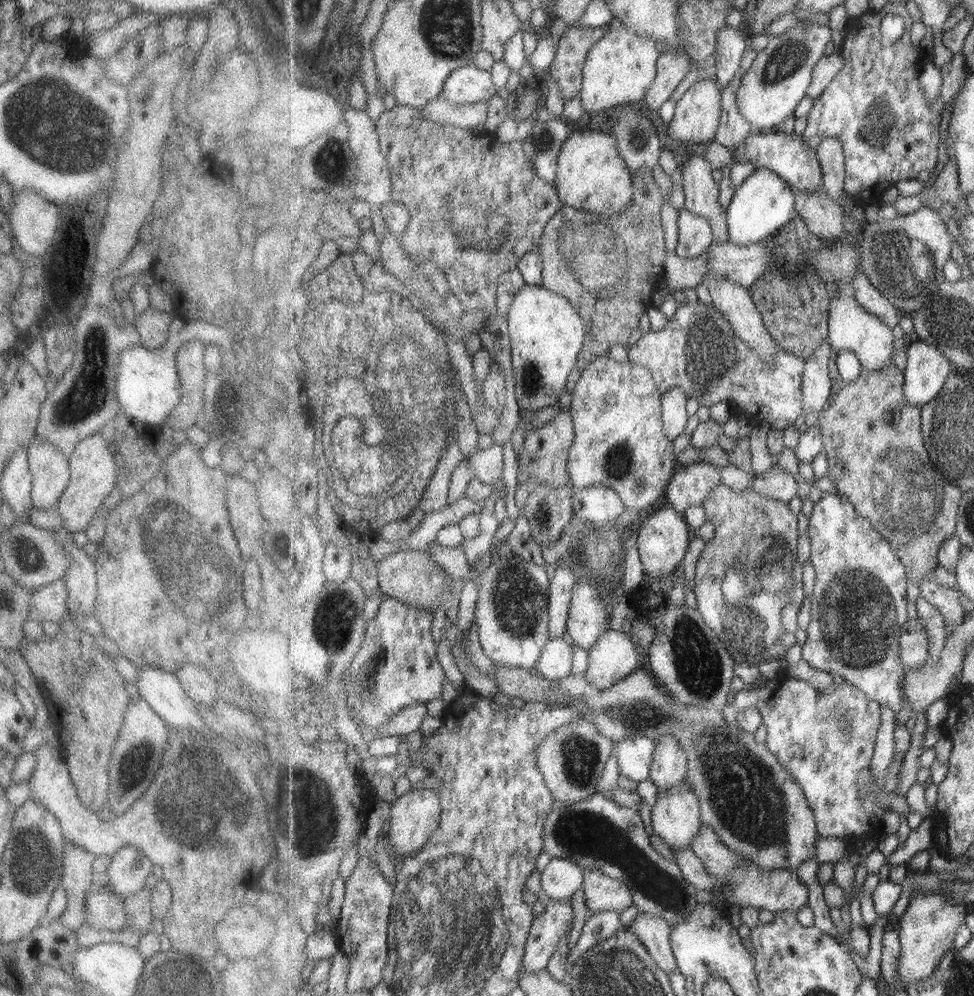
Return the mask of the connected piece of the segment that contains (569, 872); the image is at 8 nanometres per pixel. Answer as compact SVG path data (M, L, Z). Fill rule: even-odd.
M552 857L542 872L544 892L551 900L570 901L579 888L584 888L584 869L574 861Z

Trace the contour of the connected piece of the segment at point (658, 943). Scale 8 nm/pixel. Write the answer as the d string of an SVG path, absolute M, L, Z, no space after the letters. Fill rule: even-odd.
M642 912L629 928L642 939L654 960L669 975L678 970L678 962L672 947L672 929L669 922L657 916Z

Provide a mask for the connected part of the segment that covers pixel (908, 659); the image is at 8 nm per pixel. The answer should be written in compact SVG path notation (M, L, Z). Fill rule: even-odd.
M920 618L909 619L900 634L903 663L908 669L925 668L930 662L929 635Z

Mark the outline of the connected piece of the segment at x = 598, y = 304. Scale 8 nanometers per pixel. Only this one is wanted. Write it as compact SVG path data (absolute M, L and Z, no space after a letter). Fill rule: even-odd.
M651 171L634 176L636 196L626 212L614 217L602 217L595 212L564 205L550 221L542 237L545 280L541 285L565 297L586 322L586 344L579 353L579 360L592 363L596 358L607 357L609 346L613 344L626 348L633 330L639 326L639 318L643 312L653 307L651 296L658 290L658 285L665 282L664 262L669 252L665 246L665 228L661 222L663 192L657 186Z

